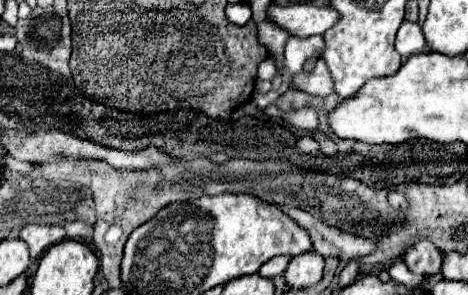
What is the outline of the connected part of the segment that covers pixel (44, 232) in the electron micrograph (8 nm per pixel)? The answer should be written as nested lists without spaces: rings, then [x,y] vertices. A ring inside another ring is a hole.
[[[26,225],[18,237],[28,243],[30,257],[38,259],[48,247],[64,241],[66,231],[58,225]]]

